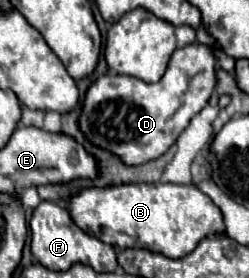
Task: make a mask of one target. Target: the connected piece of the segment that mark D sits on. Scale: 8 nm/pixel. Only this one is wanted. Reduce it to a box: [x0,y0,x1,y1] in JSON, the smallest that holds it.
[80,43,218,165]

